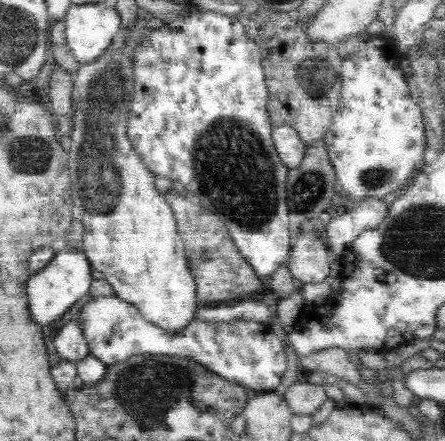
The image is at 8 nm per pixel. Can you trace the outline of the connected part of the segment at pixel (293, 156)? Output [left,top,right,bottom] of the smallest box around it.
[272,124,308,169]

